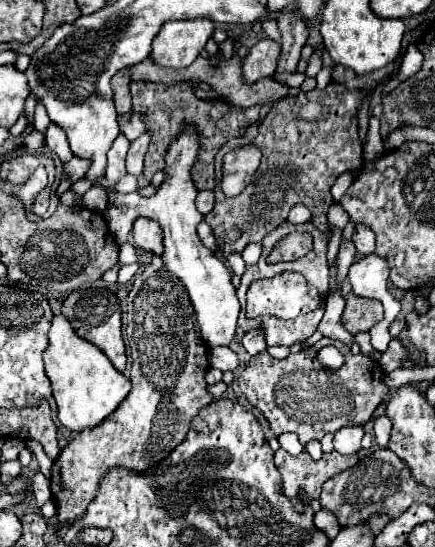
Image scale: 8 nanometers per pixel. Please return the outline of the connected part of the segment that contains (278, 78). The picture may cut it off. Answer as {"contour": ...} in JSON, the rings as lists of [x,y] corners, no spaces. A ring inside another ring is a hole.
{"contour":[[[277,72],[273,78],[275,78],[275,82],[293,88],[293,86],[301,86],[303,84],[305,74],[285,74],[285,72]]]}

